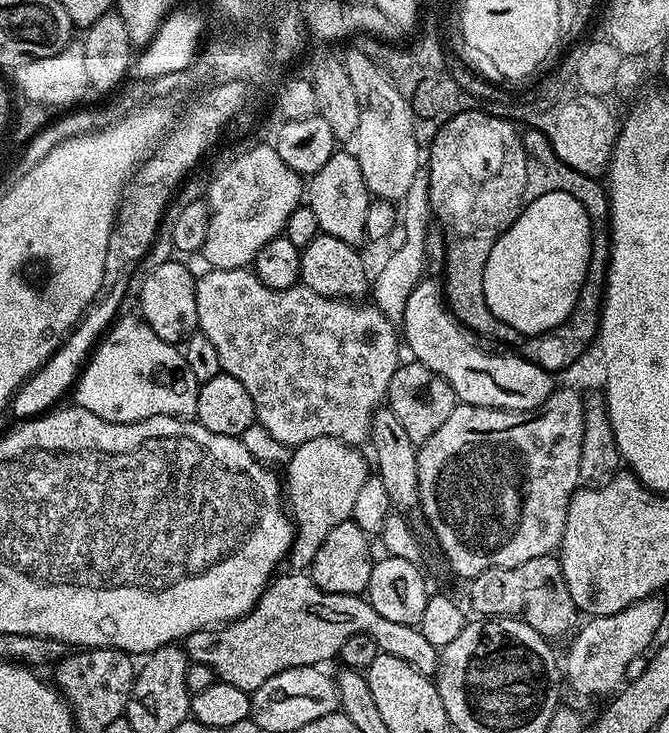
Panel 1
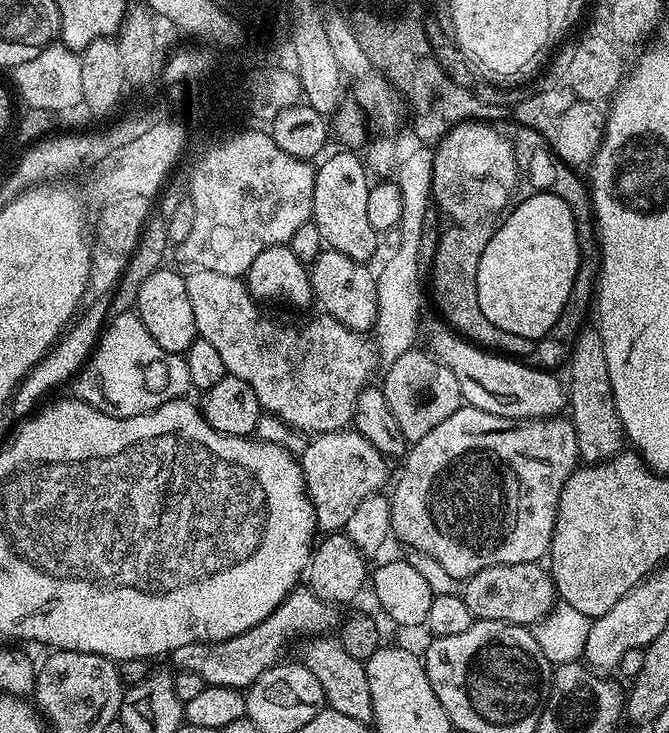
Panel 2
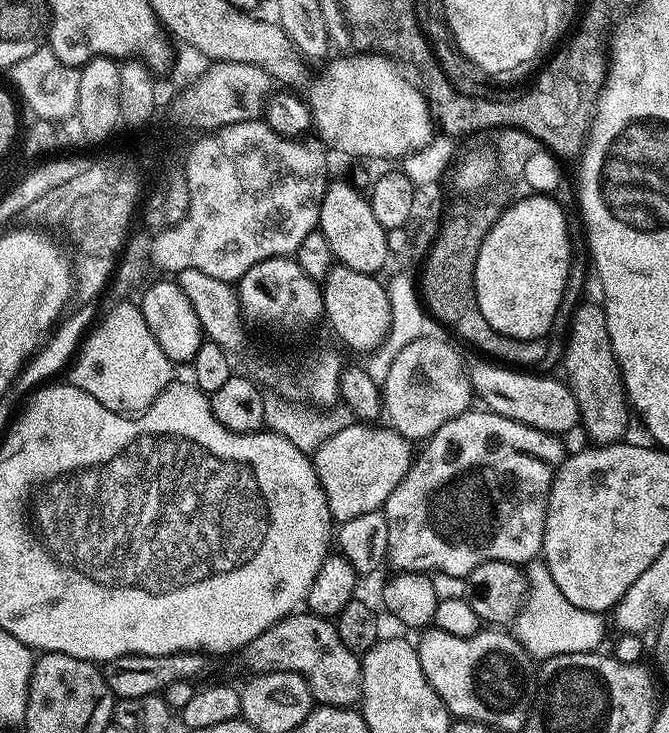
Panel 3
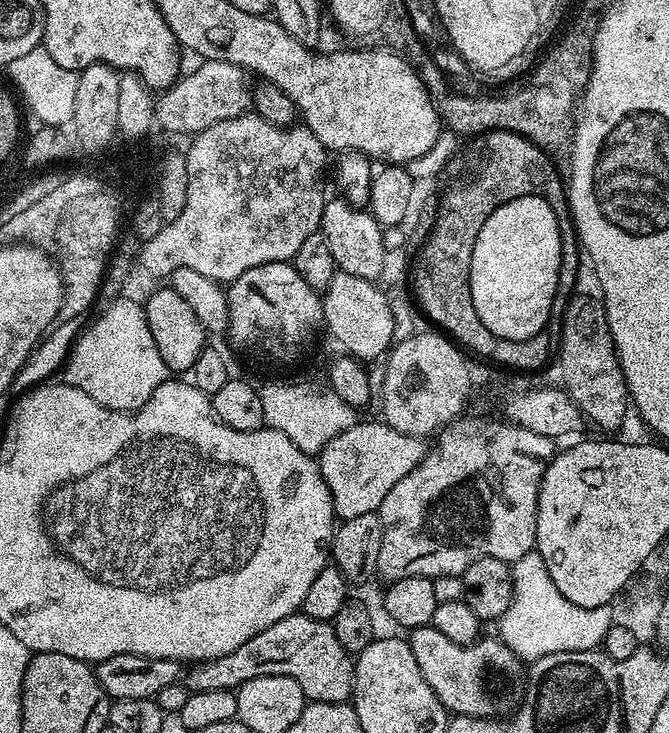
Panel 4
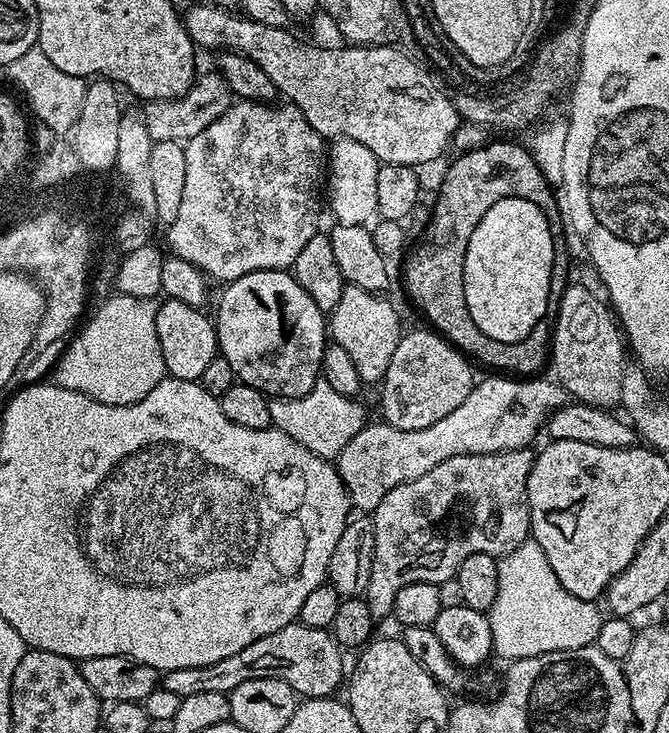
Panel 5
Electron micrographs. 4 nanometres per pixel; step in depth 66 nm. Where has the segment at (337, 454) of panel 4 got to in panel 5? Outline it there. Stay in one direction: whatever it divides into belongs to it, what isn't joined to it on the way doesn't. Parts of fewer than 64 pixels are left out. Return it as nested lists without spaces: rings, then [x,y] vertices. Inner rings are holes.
[[[488,374],[485,380],[477,379],[473,383],[470,394],[466,394],[466,402],[462,402],[462,406],[458,406],[458,410],[453,410],[452,413],[446,414],[446,418],[441,418],[439,422],[434,422],[431,426],[423,427],[421,430],[399,430],[392,424],[387,422],[379,422],[380,424],[369,423],[366,424],[363,429],[346,444],[345,448],[336,457],[337,472],[343,480],[344,488],[348,492],[349,501],[351,505],[356,509],[365,510],[365,512],[371,512],[376,509],[378,504],[382,502],[386,494],[390,490],[394,490],[394,487],[404,485],[406,482],[420,478],[427,471],[432,470],[434,466],[438,466],[439,462],[446,462],[446,458],[454,458],[455,456],[461,456],[462,454],[490,454],[491,452],[513,452],[515,448],[528,448],[531,445],[531,440],[535,438],[539,432],[547,425],[550,414],[565,407],[569,403],[570,397],[565,392],[562,385],[557,384],[555,379],[548,378],[548,380],[540,380],[541,378],[513,378],[508,374]]]

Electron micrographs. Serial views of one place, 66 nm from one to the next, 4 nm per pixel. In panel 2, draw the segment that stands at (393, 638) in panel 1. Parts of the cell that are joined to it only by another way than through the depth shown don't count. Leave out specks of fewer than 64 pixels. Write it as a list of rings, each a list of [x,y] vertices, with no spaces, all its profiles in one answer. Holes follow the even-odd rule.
[[[297,586],[265,620],[258,622],[258,626],[234,638],[199,640],[186,642],[186,646],[178,646],[178,650],[170,653],[173,664],[171,667],[176,672],[198,674],[205,682],[214,686],[230,686],[246,690],[263,672],[281,663],[283,656],[280,655],[287,650],[288,644],[294,643],[299,636],[313,638],[331,633],[338,624],[336,612],[337,609],[333,605],[327,604],[325,600],[319,600],[313,592],[308,591],[307,587]]]

